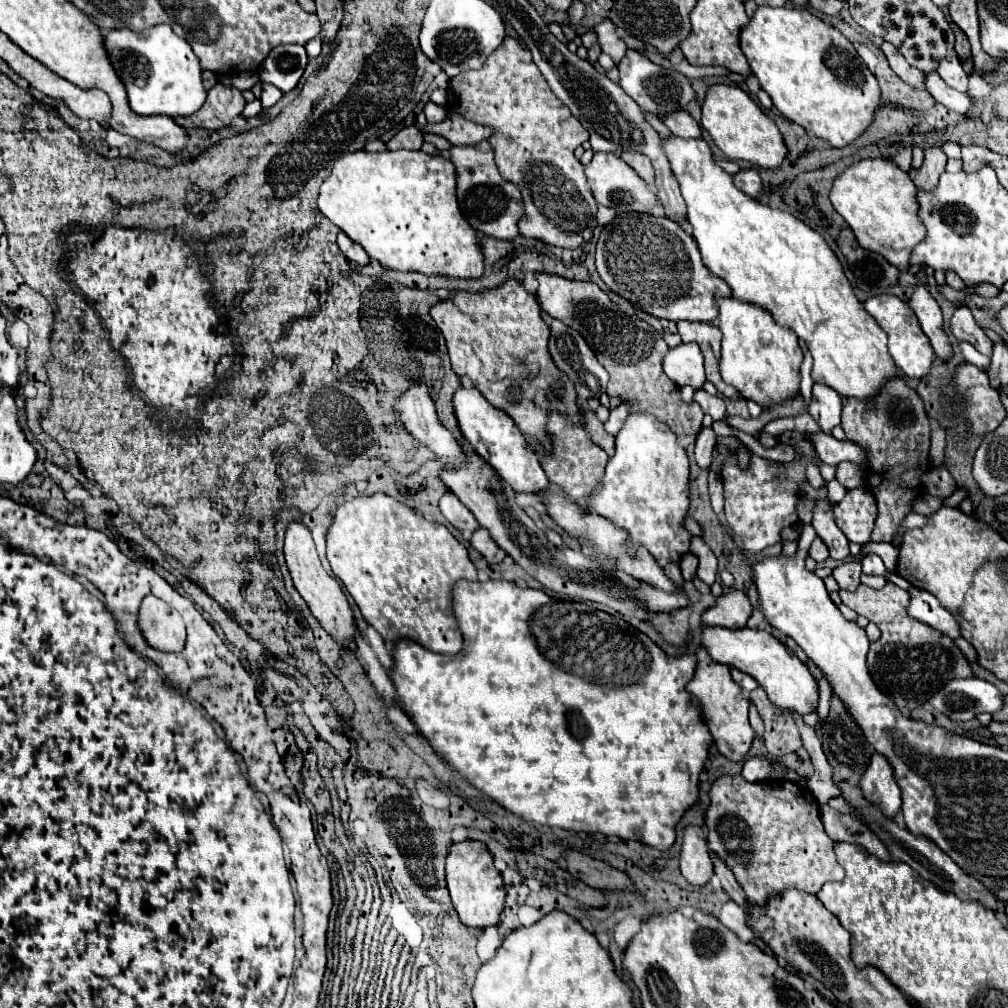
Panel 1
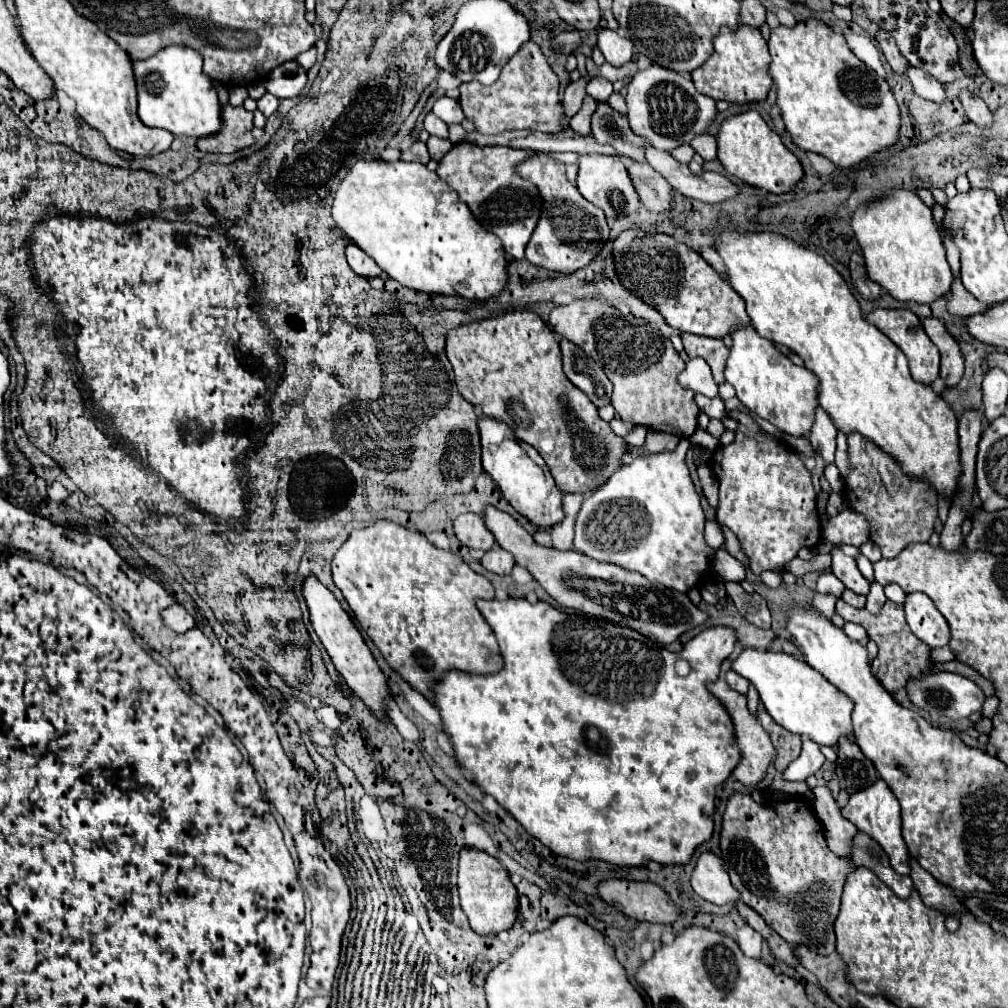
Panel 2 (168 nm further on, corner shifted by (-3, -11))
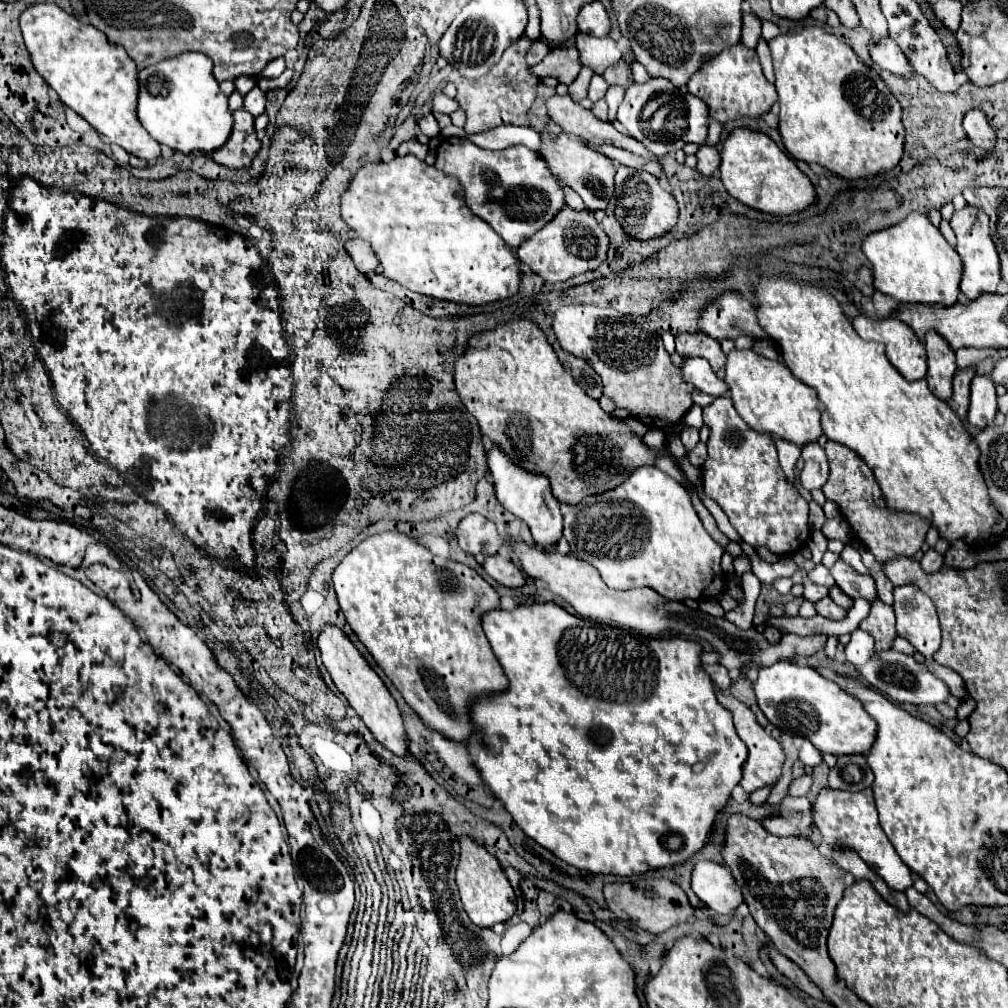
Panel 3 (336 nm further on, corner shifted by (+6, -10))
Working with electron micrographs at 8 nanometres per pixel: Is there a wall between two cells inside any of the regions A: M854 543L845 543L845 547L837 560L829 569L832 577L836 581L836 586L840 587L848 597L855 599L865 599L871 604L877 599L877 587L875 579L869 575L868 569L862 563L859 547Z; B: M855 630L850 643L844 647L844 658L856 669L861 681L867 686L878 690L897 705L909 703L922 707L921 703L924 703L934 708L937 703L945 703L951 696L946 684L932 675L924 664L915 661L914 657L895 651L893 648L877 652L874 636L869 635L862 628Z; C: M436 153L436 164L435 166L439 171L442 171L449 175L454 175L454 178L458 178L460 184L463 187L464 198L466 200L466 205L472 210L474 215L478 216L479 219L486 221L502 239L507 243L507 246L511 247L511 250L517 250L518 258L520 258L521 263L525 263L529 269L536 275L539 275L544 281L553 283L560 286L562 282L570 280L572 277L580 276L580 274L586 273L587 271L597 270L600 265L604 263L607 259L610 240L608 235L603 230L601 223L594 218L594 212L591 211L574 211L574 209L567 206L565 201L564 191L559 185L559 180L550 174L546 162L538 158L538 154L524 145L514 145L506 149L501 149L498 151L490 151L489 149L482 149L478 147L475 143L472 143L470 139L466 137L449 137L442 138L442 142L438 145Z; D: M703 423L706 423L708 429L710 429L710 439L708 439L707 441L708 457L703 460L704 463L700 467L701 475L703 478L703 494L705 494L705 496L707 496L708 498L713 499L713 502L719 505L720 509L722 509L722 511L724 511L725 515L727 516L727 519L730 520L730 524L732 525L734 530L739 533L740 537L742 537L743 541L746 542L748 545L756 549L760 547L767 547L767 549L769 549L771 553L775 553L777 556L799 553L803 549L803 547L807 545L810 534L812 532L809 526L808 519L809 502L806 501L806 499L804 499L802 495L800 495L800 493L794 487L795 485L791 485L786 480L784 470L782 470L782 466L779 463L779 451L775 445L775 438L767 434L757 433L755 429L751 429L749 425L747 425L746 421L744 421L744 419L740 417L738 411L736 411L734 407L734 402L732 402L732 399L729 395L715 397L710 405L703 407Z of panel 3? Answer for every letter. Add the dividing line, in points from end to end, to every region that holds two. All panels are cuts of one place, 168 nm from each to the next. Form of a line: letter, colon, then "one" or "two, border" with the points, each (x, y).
A: two, border (839, 560), (843, 560), (862, 574), (868, 574)
B: one
C: two, border (567, 206), (564, 206), (540, 230), (537, 230), (527, 238), (517, 249)
D: one

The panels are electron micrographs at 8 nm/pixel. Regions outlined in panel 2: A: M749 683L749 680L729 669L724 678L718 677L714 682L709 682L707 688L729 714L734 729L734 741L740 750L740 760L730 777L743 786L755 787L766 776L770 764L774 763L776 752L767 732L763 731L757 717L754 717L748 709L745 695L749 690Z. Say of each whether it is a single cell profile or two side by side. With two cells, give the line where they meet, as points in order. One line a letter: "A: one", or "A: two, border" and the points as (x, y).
A: two, border (723, 679), (731, 687), (744, 695)

